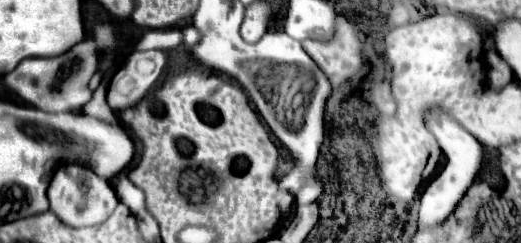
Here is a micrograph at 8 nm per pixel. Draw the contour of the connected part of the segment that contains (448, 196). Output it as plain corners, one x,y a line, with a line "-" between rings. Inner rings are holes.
439,106
425,112
425,126
435,136
443,154
447,156
447,162
445,162
443,170
425,186
425,190
421,194
419,226
435,226
435,224
443,222
455,210
457,202
463,198
467,188
477,178
481,162
483,162
483,146
449,112
445,112

